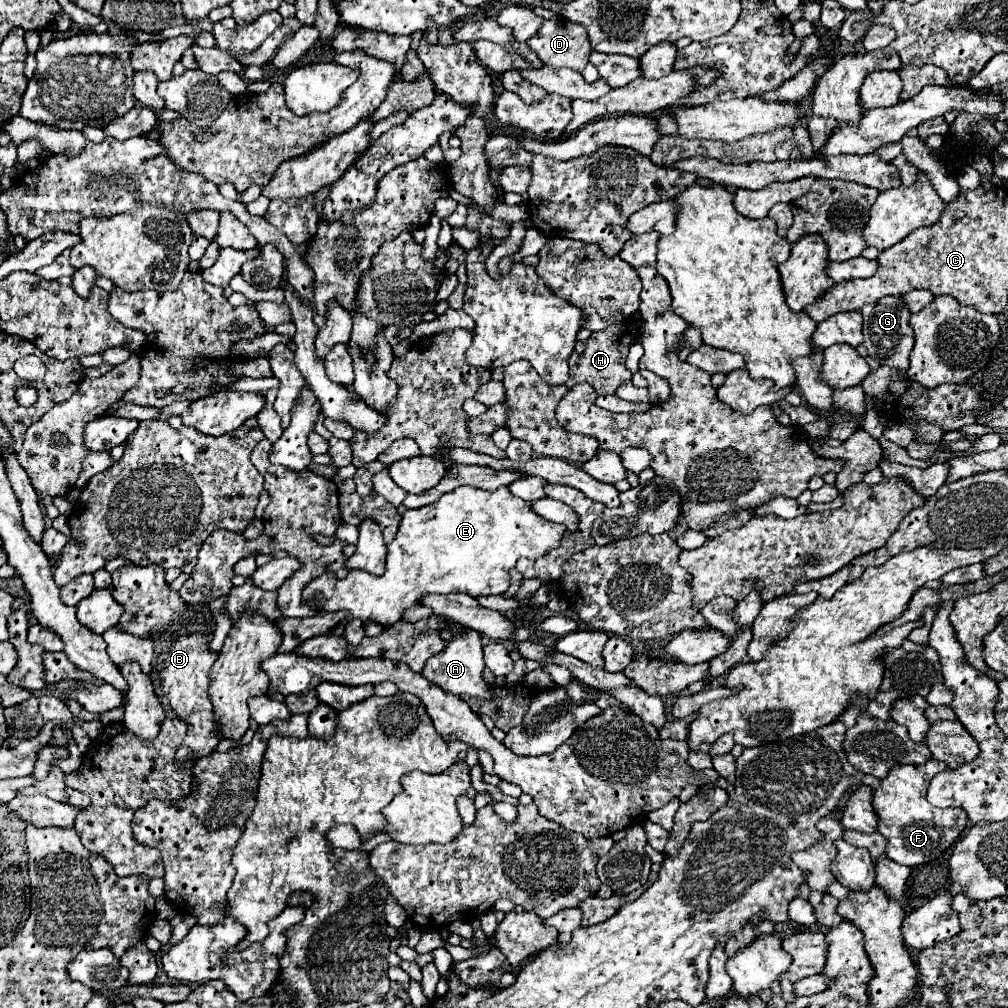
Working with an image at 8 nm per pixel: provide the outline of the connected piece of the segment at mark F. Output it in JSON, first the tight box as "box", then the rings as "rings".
{"box":[873,760,967,866],"rings":[[[929,760],[913,766],[893,766],[889,776],[881,780],[879,788],[873,792],[873,808],[879,816],[879,834],[889,842],[887,856],[905,866],[927,864],[929,860],[939,858],[947,848],[955,844],[961,832],[967,828],[967,814],[961,808],[933,808],[927,802],[929,776],[947,770],[945,762]]]}

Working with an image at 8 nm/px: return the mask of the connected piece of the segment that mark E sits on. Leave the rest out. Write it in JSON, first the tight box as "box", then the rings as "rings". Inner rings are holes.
{"box":[305,486,565,636],"rings":[[[461,486],[457,492],[451,492],[449,496],[443,496],[437,500],[437,504],[429,504],[423,508],[407,510],[401,516],[401,524],[397,530],[397,536],[387,546],[387,568],[383,576],[369,574],[365,570],[351,570],[345,578],[337,578],[333,572],[325,572],[319,578],[311,580],[305,590],[305,602],[319,614],[329,612],[347,612],[347,616],[329,630],[333,636],[345,634],[345,624],[349,620],[363,620],[377,622],[383,626],[393,626],[401,620],[403,612],[411,606],[417,606],[423,596],[427,594],[449,594],[449,592],[465,592],[469,596],[489,596],[489,594],[503,594],[511,586],[511,574],[509,570],[515,566],[519,558],[541,558],[551,548],[557,548],[561,536],[565,532],[565,526],[543,520],[537,516],[529,504],[511,492],[507,488],[499,488],[495,492],[479,490],[473,486]]]}

